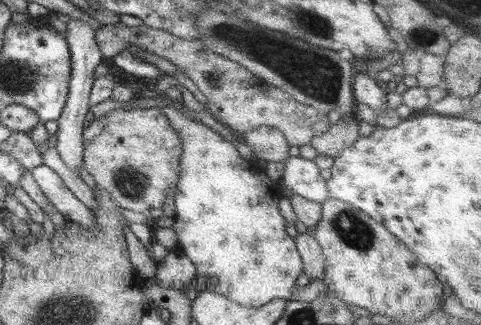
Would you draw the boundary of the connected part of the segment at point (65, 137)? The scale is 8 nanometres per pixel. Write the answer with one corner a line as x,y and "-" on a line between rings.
70,19
66,23
68,33
66,33
66,42
70,50
70,81
67,102
63,112
57,119
58,131
55,134
58,138
56,145
57,152
64,160
64,163
79,175
79,169
83,163
83,151
85,150
83,131
85,129
86,113
90,111
90,95
93,84
95,69
102,63
102,52
95,41
95,30
92,25
82,23
80,19

